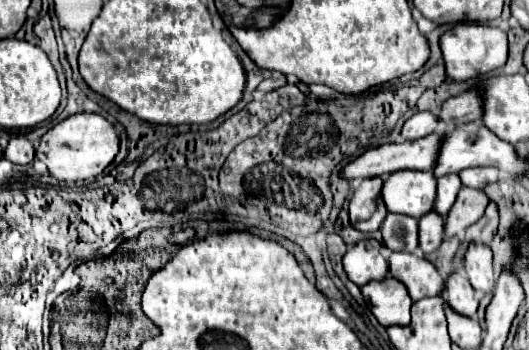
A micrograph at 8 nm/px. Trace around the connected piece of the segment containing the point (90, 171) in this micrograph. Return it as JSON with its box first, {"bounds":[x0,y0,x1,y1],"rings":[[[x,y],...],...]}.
{"bounds":[38,113,118,181],"rings":[[[76,113],[54,125],[42,139],[38,159],[46,163],[50,175],[60,181],[82,181],[100,175],[118,153],[118,133],[112,123],[96,113]]]}

